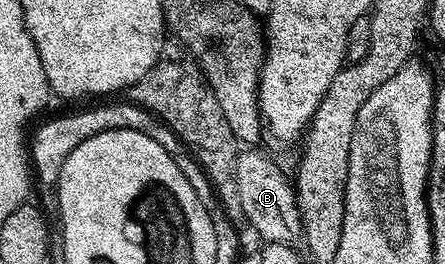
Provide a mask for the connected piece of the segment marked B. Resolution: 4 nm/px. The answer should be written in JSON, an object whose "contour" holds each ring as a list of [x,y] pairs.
{"contour":[[[241,152],[236,158],[236,178],[244,220],[264,236],[265,242],[296,243],[301,240],[299,207],[296,205],[296,191],[289,174],[287,177],[270,158],[263,157],[260,153]]]}

